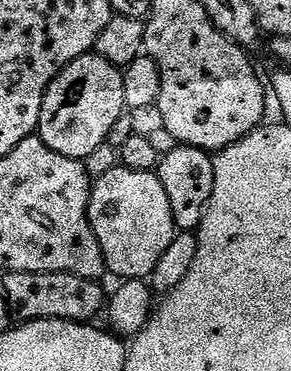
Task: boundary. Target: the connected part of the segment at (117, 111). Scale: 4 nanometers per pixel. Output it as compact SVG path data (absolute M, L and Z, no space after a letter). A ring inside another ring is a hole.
M87 54L76 58L76 62L69 64L61 74L48 86L46 97L40 110L37 136L56 154L64 154L64 158L89 161L89 156L105 142L110 131L118 124L122 112L127 111L124 98L123 69L110 64L104 57L97 54Z

